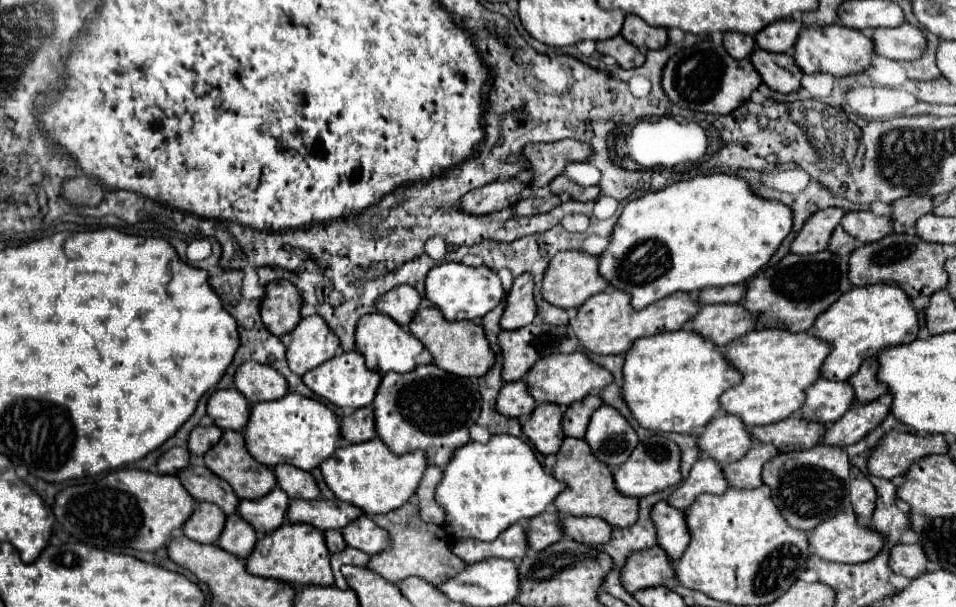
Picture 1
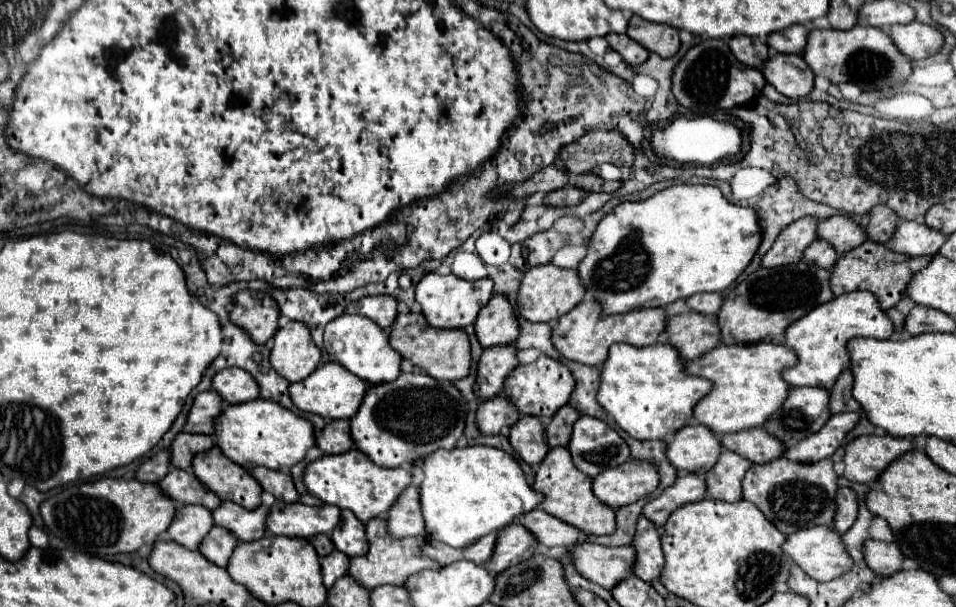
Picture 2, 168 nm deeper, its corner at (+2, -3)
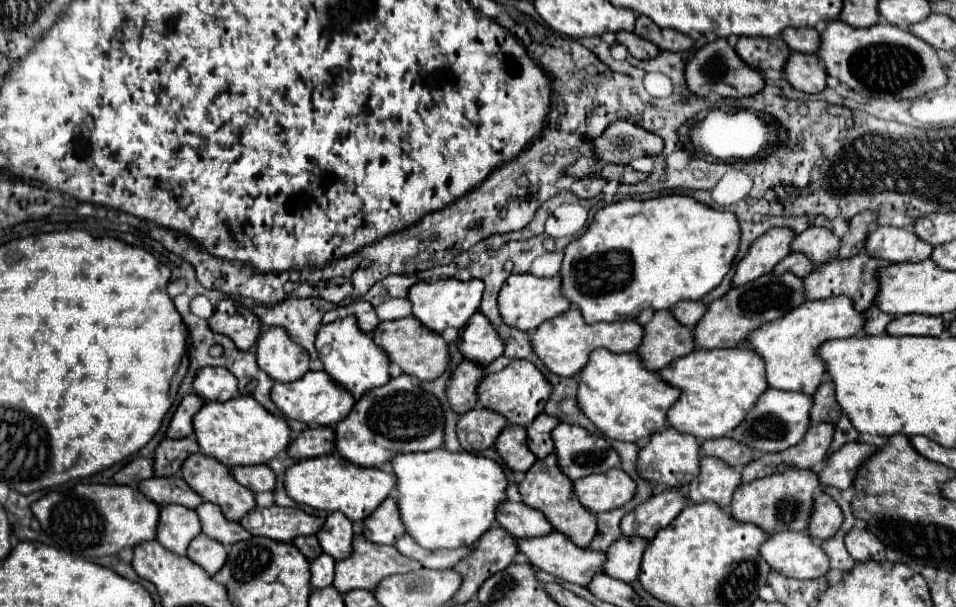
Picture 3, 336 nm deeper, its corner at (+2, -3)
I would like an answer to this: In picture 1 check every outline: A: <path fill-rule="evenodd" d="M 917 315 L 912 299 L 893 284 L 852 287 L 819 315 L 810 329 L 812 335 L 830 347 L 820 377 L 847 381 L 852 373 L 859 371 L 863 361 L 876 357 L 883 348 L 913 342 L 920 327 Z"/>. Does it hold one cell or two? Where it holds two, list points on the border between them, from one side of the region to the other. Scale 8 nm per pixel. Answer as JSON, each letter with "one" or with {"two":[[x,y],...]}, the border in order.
{"A":"one"}

